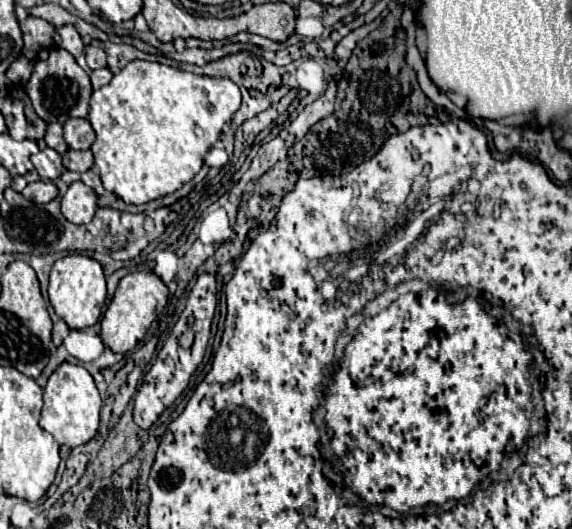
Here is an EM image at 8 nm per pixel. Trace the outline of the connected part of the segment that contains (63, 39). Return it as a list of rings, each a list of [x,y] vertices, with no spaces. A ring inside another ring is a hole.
[[[61,27],[58,29],[54,41],[55,46],[71,51],[75,57],[79,57],[83,53],[83,43],[81,43],[81,37],[75,31],[75,27]]]

